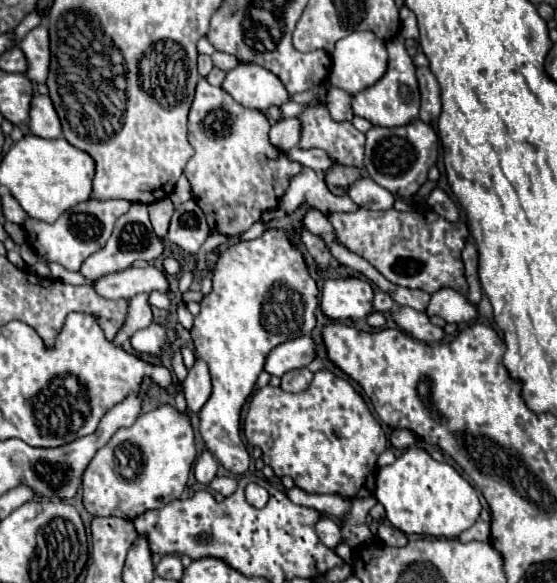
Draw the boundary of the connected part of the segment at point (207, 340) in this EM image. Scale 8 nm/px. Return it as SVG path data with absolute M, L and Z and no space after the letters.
M267 230L263 236L255 240L237 242L229 250L225 250L217 260L213 272L213 292L201 300L201 314L195 316L191 338L197 356L209 364L213 378L213 392L199 410L199 432L207 450L215 456L215 460L233 474L247 472L251 462L247 446L241 438L243 404L253 392L269 352L275 346L299 338L303 334L309 334L315 328L315 310L319 304L317 294L319 294L317 284L309 276L301 252L289 242L289 238L281 230Z

